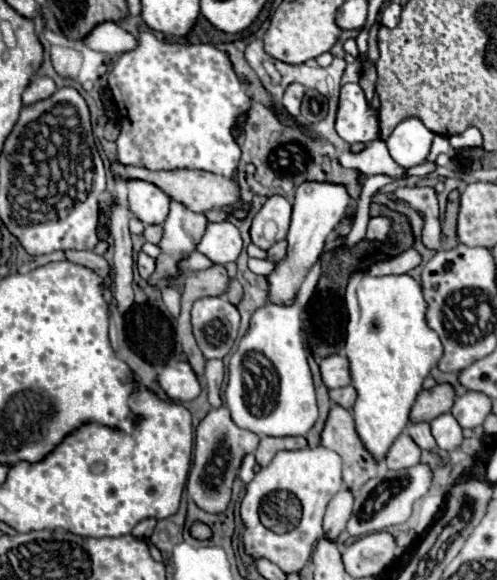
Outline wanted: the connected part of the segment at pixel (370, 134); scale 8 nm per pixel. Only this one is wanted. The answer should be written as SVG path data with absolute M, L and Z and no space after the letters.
M346 83L340 89L336 133L346 143L370 143L378 137L378 121L372 115L370 105L364 99L364 91L358 83Z

